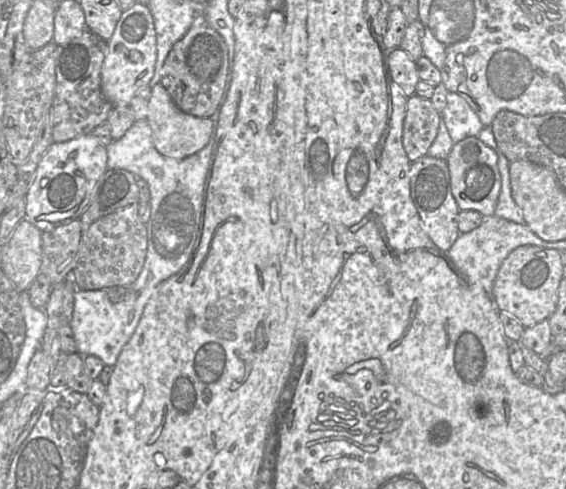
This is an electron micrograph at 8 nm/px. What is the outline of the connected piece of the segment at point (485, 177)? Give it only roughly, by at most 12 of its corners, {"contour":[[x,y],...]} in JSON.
{"contour":[[478,136],[453,145],[446,162],[459,210],[494,216],[497,153]]}

